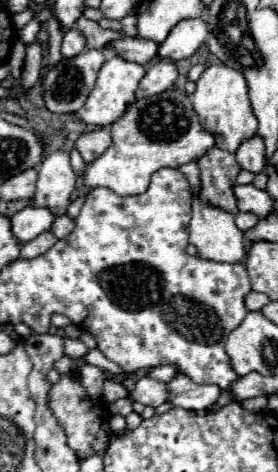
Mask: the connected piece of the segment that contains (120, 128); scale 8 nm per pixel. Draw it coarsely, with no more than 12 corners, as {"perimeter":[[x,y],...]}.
{"perimeter":[[190,97],[138,99],[112,145],[86,167],[90,187],[140,195],[162,167],[214,145]]}

